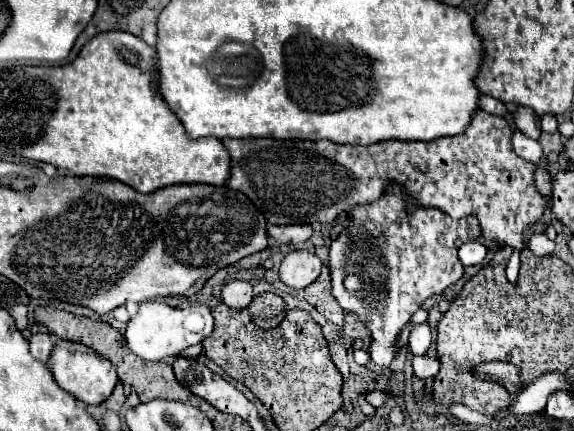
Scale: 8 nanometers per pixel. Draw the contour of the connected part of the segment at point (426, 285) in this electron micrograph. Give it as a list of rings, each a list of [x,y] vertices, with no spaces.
[[[388,183],[388,191],[368,207],[350,211],[350,225],[330,245],[332,297],[338,305],[354,313],[372,335],[370,359],[376,365],[390,365],[398,353],[396,339],[412,313],[432,295],[442,295],[464,275],[458,249],[470,239],[482,235],[480,221],[470,215],[462,219],[464,235],[460,235],[460,219],[436,211],[436,207],[416,207],[412,215],[404,211],[404,187]]]

